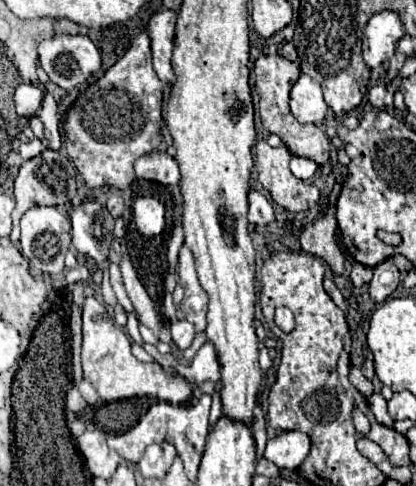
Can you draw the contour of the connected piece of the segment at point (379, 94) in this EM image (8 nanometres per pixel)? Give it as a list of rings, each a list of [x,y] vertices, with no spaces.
[[[385,84],[373,86],[373,88],[369,90],[369,102],[371,102],[375,108],[392,106],[393,100],[393,94],[388,91]]]

